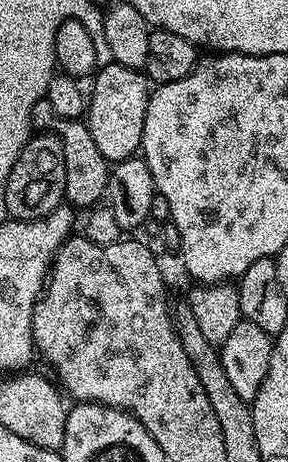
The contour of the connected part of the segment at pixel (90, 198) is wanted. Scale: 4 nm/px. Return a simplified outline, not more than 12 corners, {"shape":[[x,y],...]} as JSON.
{"shape":[[39,97],[30,114],[64,149],[65,202],[103,202],[111,164],[85,122],[62,119]]}

